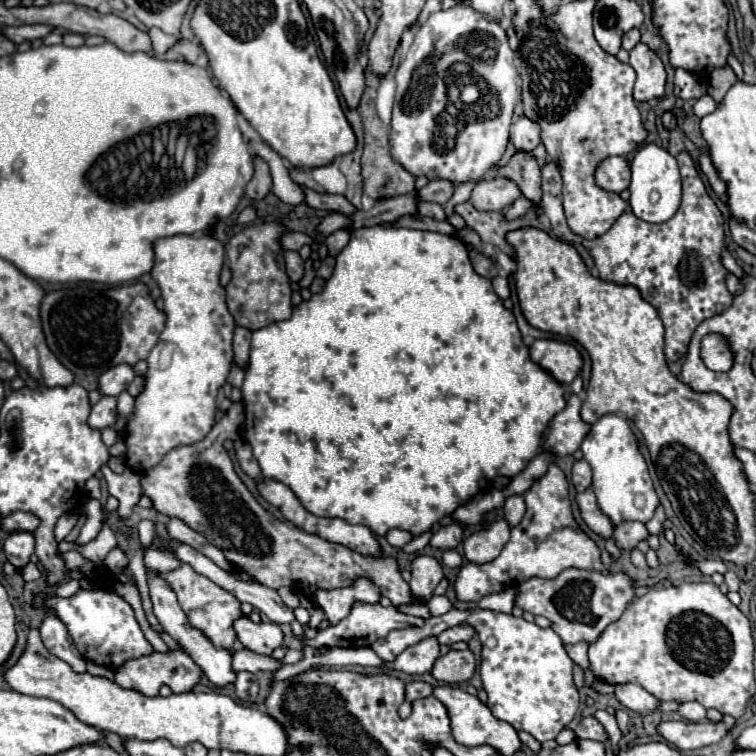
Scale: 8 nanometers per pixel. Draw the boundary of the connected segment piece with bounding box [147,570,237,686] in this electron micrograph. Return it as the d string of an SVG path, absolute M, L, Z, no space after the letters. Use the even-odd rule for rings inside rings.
M147 570L147 582L149 582L149 590L151 590L151 602L153 602L153 612L159 620L159 624L163 626L163 630L191 656L191 660L195 660L195 664L199 664L199 668L203 670L203 674L209 678L209 682L213 682L215 686L227 686L233 684L237 674L231 668L231 652L227 652L225 648L215 648L215 644L211 644L203 632L199 632L197 628L191 628L191 624L187 624L187 616L181 610L181 606L177 604L175 592L165 584L165 580L161 580L157 576L155 570Z

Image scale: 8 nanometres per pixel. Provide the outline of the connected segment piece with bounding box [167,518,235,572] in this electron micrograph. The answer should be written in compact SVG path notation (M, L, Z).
M171 518L171 520L167 522L167 530L169 530L169 538L193 546L197 552L201 552L201 554L205 554L207 558L211 558L219 568L223 568L223 570L227 570L227 572L233 572L233 570L235 570L235 566L225 558L225 554L221 552L221 548L215 548L211 542L205 540L203 534L191 530L183 520Z

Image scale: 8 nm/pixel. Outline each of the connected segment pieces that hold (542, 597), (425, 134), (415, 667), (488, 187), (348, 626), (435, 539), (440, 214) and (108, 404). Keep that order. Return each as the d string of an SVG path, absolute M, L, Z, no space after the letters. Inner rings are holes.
M567 568L559 576L545 580L545 578L529 578L523 584L517 586L517 596L515 596L515 606L531 612L531 614L541 614L551 620L553 630L559 634L559 638L565 644L577 644L577 642L587 642L593 644L601 632L617 622L621 614L627 610L627 606L635 600L635 582L625 574L625 572L595 572L595 570L579 570L579 568Z
M457 4L449 10L439 10L439 12L431 14L429 20L419 28L403 64L399 66L399 70L395 74L395 82L397 82L397 92L395 92L393 122L391 122L391 156L403 168L407 168L411 174L427 176L429 180L445 178L445 180L461 184L461 182L469 182L469 180L479 180L493 164L497 164L501 160L501 156L505 154L507 142L509 142L509 126L511 126L511 118L513 118L513 108L515 108L515 102L519 98L519 74L517 74L517 68L515 68L515 52L511 50L507 34L501 28L499 22L487 20L487 16L483 16L481 12L475 12L469 4ZM459 62L467 64L471 70L459 70L457 76L449 76L451 66L459 64Z
M427 638L407 650L403 650L395 660L393 660L393 670L405 672L411 676L425 674L433 668L435 660L439 658L439 644L437 638Z
M509 178L479 182L471 194L471 202L475 208L497 210L497 212L509 208L517 198L519 198L519 186Z
M355 602L351 606L351 612L347 618L343 618L339 624L335 626L327 626L325 630L317 632L317 636L313 639L303 640L305 644L311 644L315 648L321 646L349 646L349 648L363 648L363 646L371 646L375 640L383 640L383 636L387 636L391 630L403 630L407 626L423 626L423 618L415 618L409 614L399 612L395 606L387 606L383 608L381 604L363 604L363 602Z
M447 524L441 526L433 536L431 536L431 546L433 548L441 548L441 550L449 550L455 548L459 542L463 540L463 528L459 524Z
M417 200L417 212L421 216L429 216L429 218L435 218L435 220L445 220L445 212L439 204L435 202L425 202L425 200Z
M101 396L101 400L91 408L91 416L89 416L87 424L95 430L103 430L103 428L113 426L113 422L117 418L115 408L117 408L117 398Z

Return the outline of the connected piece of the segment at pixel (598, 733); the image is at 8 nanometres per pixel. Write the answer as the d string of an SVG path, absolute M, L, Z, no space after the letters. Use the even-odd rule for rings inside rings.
M589 716L589 718L583 718L577 728L575 728L575 736L577 738L589 738L589 740L599 740L599 742L605 742L607 740L607 732L605 728L597 722L597 718Z

